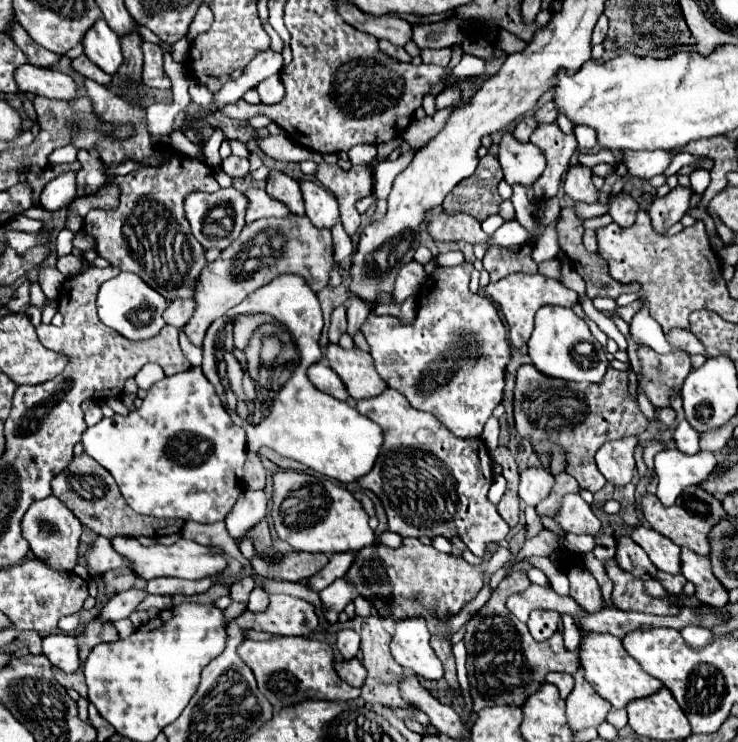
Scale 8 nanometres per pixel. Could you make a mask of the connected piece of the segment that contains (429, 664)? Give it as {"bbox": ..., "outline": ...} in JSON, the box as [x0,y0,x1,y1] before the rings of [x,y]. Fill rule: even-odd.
{"bbox":[391,618,443,680],"outline":[[[423,618],[399,620],[391,640],[391,654],[407,672],[427,680],[441,680],[443,666],[429,644],[429,636]]]}

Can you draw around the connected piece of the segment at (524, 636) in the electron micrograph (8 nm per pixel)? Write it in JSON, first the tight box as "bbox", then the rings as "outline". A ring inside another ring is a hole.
{"bbox":[465,572,579,712],"outline":[[[513,572],[501,580],[497,590],[471,620],[465,634],[467,646],[467,676],[469,694],[473,698],[473,710],[479,712],[487,706],[523,706],[539,686],[545,684],[549,672],[575,674],[579,670],[579,658],[563,646],[563,636],[557,632],[547,642],[537,642],[529,634],[527,624],[519,622],[505,606],[511,594],[523,592],[531,582],[525,572]]]}

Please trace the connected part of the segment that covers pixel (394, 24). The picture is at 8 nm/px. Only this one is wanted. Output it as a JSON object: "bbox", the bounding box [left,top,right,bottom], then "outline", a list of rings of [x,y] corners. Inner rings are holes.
{"bbox":[335,2,411,46],"outline":[[[335,2],[335,6],[347,24],[375,36],[377,40],[385,38],[395,46],[405,46],[411,40],[411,24],[399,16],[367,16],[361,10],[357,10],[353,4]]]}

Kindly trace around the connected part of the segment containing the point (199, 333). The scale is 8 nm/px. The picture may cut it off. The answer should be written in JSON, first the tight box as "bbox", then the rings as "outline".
{"bbox":[183,216,333,346],"outline":[[[307,216],[287,218],[263,218],[253,224],[245,224],[241,236],[221,252],[221,256],[207,264],[195,286],[197,310],[189,324],[183,328],[195,346],[201,346],[203,336],[213,320],[221,318],[237,306],[245,296],[271,282],[279,274],[299,274],[307,280],[313,292],[327,288],[329,272],[333,268],[333,244],[331,232],[319,230]]]}

